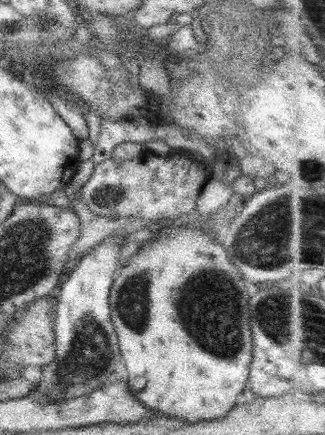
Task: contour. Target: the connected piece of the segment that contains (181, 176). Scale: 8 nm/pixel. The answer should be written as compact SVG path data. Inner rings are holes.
M145 149L130 160L119 162L112 157L96 164L95 172L89 181L78 190L77 197L87 205L92 213L103 217L117 219L135 217L135 219L151 220L152 222L162 219L173 220L195 211L199 193L209 178L211 175L207 163L197 159L197 156L191 151L176 149L163 157Z

